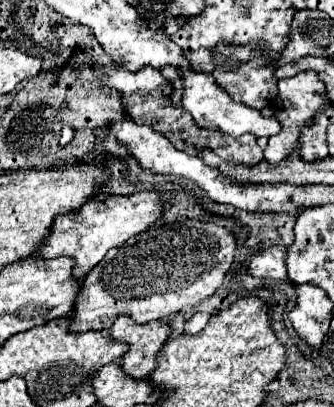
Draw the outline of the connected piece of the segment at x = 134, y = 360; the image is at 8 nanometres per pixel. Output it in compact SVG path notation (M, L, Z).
M119 316L109 334L129 344L129 352L121 358L123 370L131 378L147 378L157 368L157 354L171 336L171 326L167 322L137 324L129 316Z

